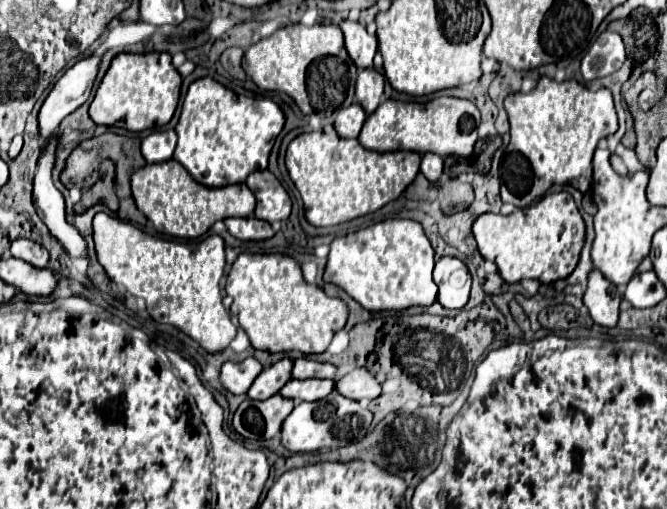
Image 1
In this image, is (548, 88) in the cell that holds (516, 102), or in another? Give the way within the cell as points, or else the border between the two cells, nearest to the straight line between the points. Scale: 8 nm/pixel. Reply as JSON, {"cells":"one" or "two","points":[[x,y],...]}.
{"cells":"one","points":[[521,99]]}

